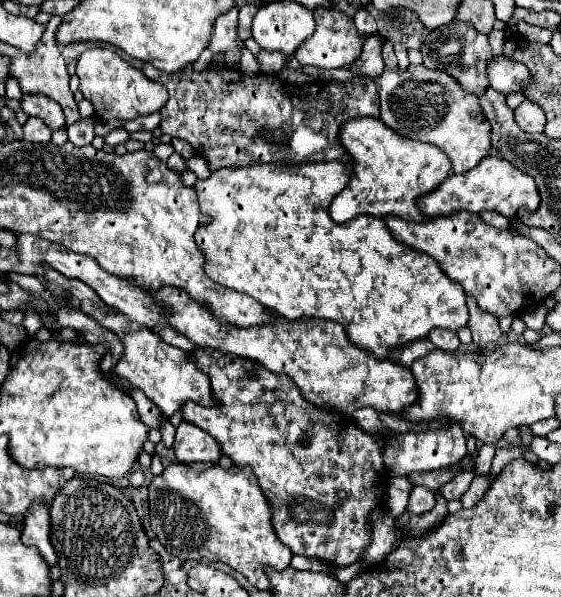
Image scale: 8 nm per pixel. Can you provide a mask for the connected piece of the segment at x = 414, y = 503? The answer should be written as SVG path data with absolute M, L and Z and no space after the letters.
M413 487L411 495L409 495L409 505L407 509L411 513L425 513L431 511L435 507L435 493L427 487Z

